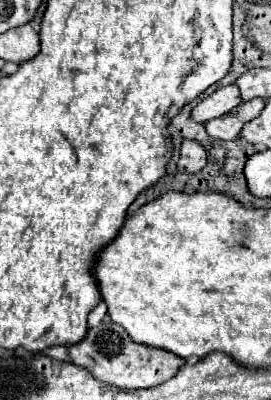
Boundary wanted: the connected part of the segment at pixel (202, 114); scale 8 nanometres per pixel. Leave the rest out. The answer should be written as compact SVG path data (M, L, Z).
M224 86L220 90L216 90L214 94L210 94L208 98L204 98L202 102L198 102L192 112L190 118L196 122L208 122L212 118L218 118L222 114L228 114L232 108L236 108L242 102L238 88L232 86Z

